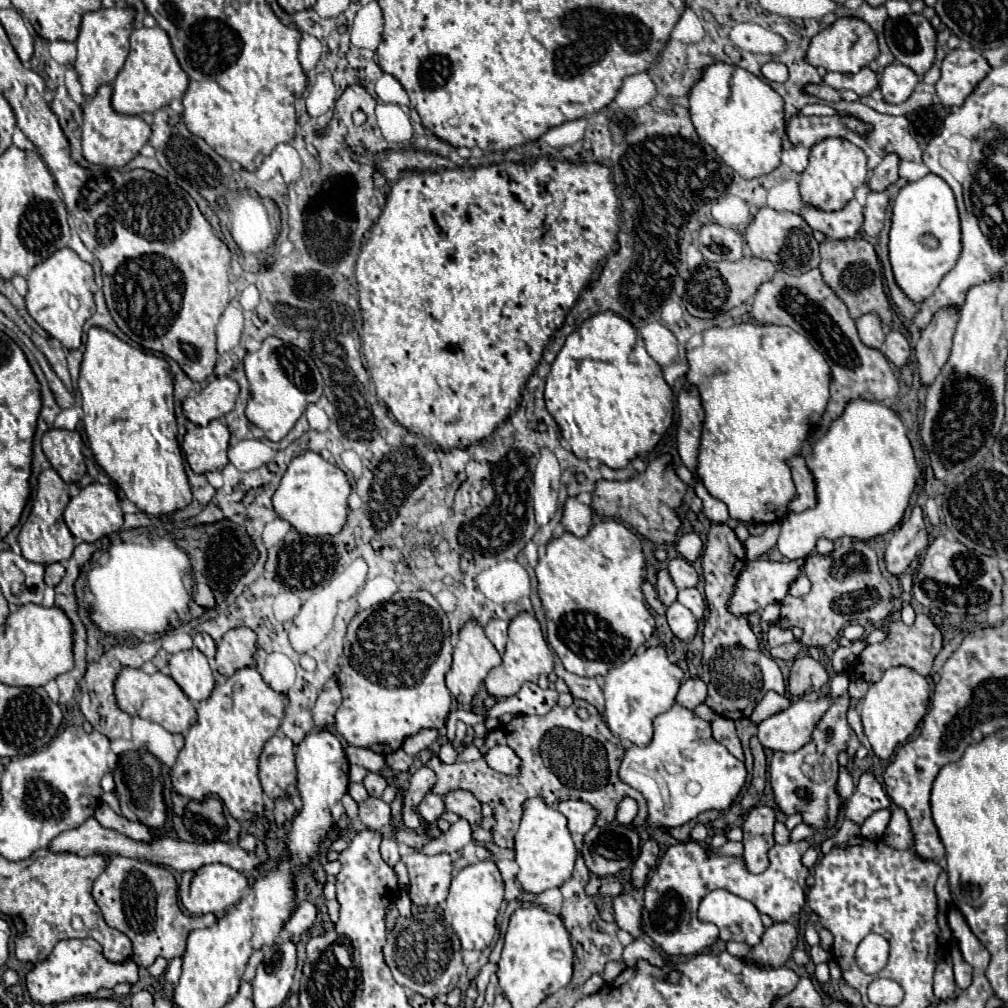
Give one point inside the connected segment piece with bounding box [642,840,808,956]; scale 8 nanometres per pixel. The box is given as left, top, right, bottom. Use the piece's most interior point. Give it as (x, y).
(687, 872)

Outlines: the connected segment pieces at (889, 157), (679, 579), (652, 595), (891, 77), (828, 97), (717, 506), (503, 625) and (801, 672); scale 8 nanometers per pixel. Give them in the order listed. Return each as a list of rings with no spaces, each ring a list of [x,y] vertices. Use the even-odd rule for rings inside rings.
[[[886,154],[884,160],[874,168],[874,172],[868,178],[870,188],[876,192],[882,192],[890,184],[894,184],[898,180],[898,164],[900,164],[898,154]]]
[[[676,556],[668,562],[668,572],[676,588],[692,588],[698,584],[696,570],[682,556]]]
[[[644,582],[644,596],[646,596],[646,602],[648,602],[648,606],[652,606],[660,616],[664,616],[664,612],[666,612],[666,608],[660,604],[660,600],[658,600],[658,594],[656,594],[656,588],[652,586],[652,584],[648,584],[648,582]]]
[[[894,62],[880,76],[880,88],[882,88],[886,102],[900,104],[914,92],[918,80],[920,78],[914,70],[910,70],[908,66],[904,66],[900,62]]]
[[[820,84],[820,86],[808,86],[806,88],[808,92],[812,92],[812,94],[818,94],[822,100],[826,100],[826,102],[840,102],[842,98],[840,98],[840,94],[834,90],[834,88],[830,88],[830,86],[826,86],[826,84]]]
[[[696,478],[696,496],[702,500],[704,516],[710,520],[710,522],[728,522],[728,508],[724,502],[712,498],[708,494],[708,490],[704,488],[704,484]]]
[[[492,620],[484,628],[486,636],[492,640],[492,644],[496,646],[496,650],[500,654],[504,654],[504,648],[506,648],[506,630],[508,630],[508,622],[504,622],[504,620]]]
[[[802,656],[794,660],[790,678],[788,678],[788,692],[790,696],[806,696],[812,692],[820,692],[828,684],[826,668],[810,656]]]

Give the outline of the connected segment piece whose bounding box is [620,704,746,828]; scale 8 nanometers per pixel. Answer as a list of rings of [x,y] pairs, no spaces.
[[[674,704],[668,712],[656,716],[654,738],[648,746],[630,746],[626,750],[620,764],[620,778],[646,798],[650,826],[672,828],[706,812],[706,802],[700,802],[700,786],[704,786],[712,774],[724,774],[726,778],[726,772],[736,772],[740,774],[740,782],[744,782],[744,770],[744,762],[732,758],[732,754],[712,738],[708,722],[694,718],[690,710]]]

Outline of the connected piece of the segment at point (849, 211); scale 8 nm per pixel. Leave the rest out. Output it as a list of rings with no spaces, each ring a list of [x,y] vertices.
[[[850,200],[842,210],[838,212],[822,212],[812,206],[804,206],[800,210],[800,216],[814,228],[826,234],[826,238],[854,238],[862,230],[864,222],[864,208]]]

